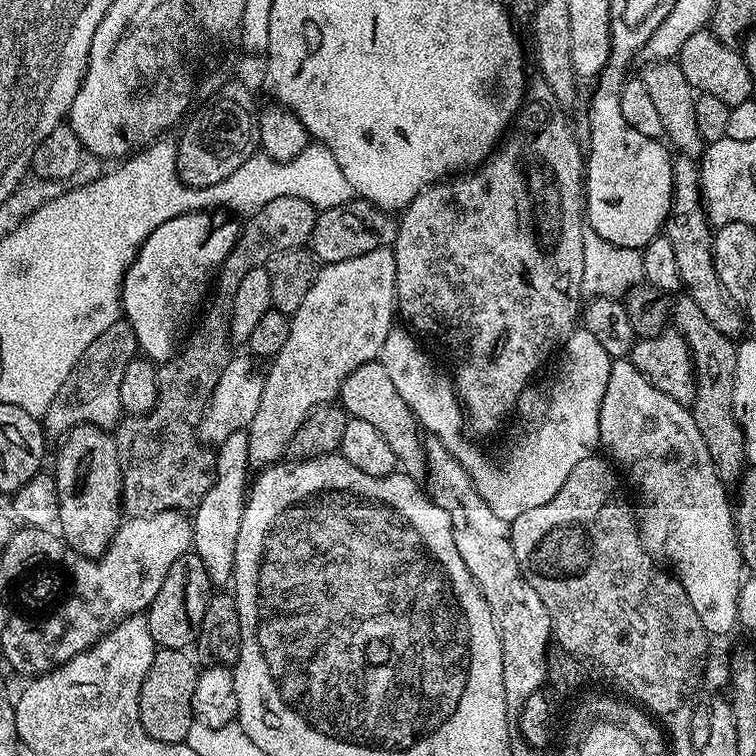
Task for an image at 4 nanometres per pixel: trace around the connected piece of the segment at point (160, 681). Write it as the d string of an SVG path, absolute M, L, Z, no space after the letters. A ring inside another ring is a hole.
M161 648L154 654L154 662L150 662L150 670L146 670L146 678L142 682L140 691L140 721L146 734L150 734L150 738L154 738L158 742L185 743L190 726L194 722L191 699L194 695L198 668L192 665L192 660L188 655L187 651L179 648Z

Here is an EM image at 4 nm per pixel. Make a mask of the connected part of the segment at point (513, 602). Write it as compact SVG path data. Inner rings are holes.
M428 436L422 445L427 495L450 514L454 546L458 546L458 554L462 554L462 562L466 562L466 570L470 570L474 582L480 587L486 606L490 606L502 646L502 690L506 706L509 713L518 714L526 698L541 691L548 680L548 643L551 645L554 640L550 614L546 614L542 598L538 598L534 586L526 582L518 566L518 558L514 558L509 521L498 518L498 514L482 502L482 494L478 494L466 470L462 470L454 454L450 454L438 438Z

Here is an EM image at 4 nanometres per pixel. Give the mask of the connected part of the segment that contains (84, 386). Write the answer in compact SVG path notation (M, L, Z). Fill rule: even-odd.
M118 322L110 326L110 330L100 331L98 338L90 342L86 354L70 370L66 382L62 382L58 394L54 394L54 402L42 417L42 427L49 437L63 437L74 426L93 424L105 430L115 429L122 416L120 406L120 387L122 374L131 360L137 359L136 336L132 327L126 322Z

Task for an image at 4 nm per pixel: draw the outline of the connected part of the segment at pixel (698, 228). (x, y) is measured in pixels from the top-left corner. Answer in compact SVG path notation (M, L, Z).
M677 155L672 162L672 209L664 221L663 235L674 248L674 262L678 266L683 291L696 303L698 310L710 318L712 325L724 336L739 337L746 328L746 320L731 308L729 297L716 280L712 261L713 229L700 202L700 177L695 163L687 156Z

